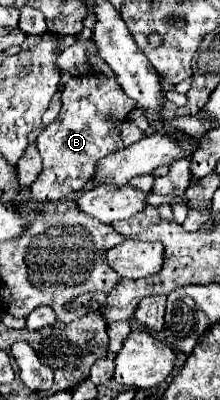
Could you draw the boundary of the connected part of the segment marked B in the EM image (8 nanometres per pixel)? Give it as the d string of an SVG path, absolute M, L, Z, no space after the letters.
M104 75L70 79L62 91L62 109L58 117L38 135L36 141L42 157L42 171L30 187L32 199L42 203L46 203L46 199L60 201L72 191L84 189L96 171L96 161L124 147L114 123L108 121L108 115L126 119L134 107L136 103L132 103L132 99L118 87L114 79L106 79Z

